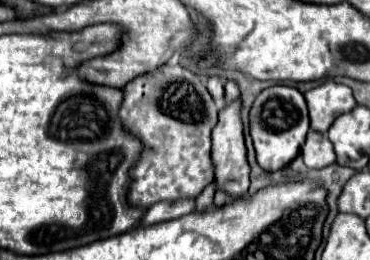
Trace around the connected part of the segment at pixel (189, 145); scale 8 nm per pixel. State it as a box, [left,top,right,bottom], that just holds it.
[119,65,217,207]

